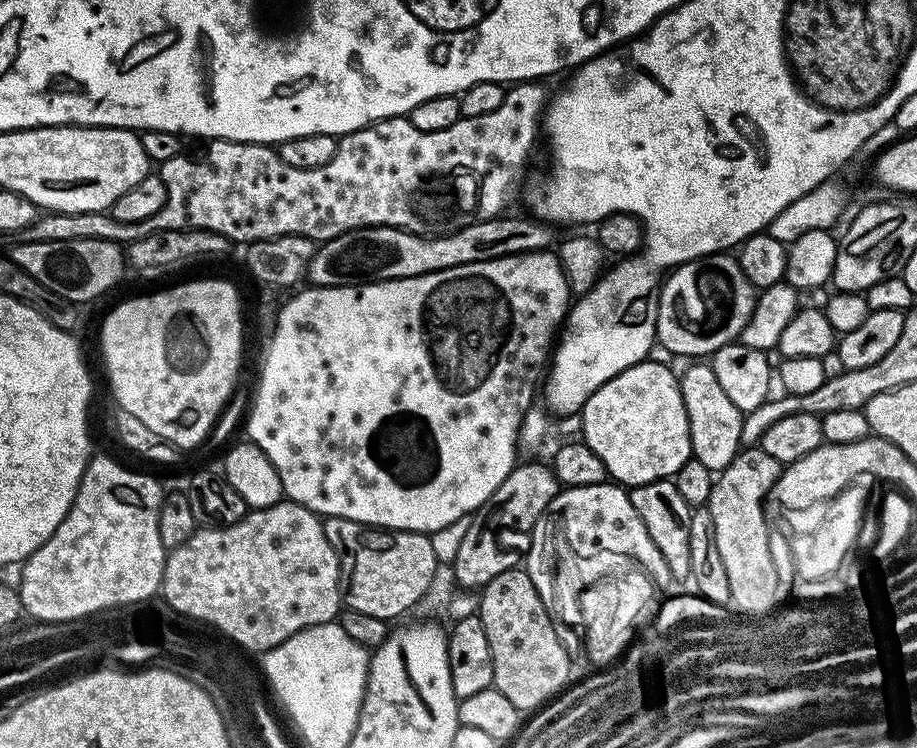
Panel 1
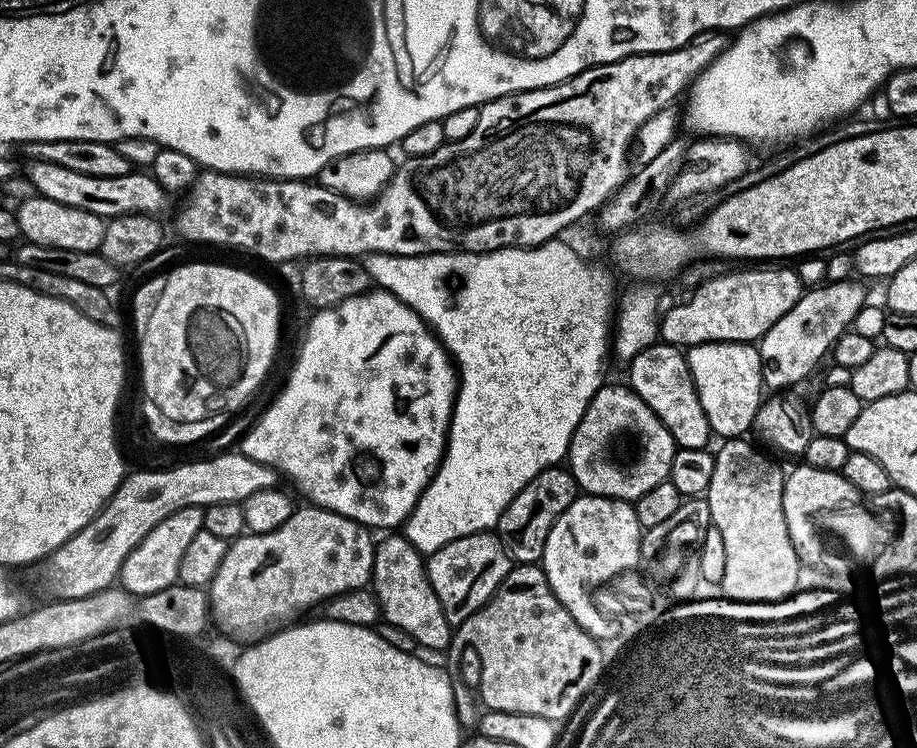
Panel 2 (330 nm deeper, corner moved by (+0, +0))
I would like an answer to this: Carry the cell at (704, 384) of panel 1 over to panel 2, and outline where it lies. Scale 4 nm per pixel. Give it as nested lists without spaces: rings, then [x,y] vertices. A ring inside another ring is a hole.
[[[663,342],[652,343],[632,359],[626,370],[628,370],[629,380],[627,383],[632,391],[638,398],[642,398],[642,402],[646,402],[646,406],[650,406],[650,410],[662,422],[662,426],[666,426],[666,430],[670,430],[677,448],[709,447],[708,439],[713,439],[714,433],[706,418],[706,410],[702,410],[702,402],[698,402],[698,390],[694,386],[692,375],[688,369],[688,357],[677,345]]]

